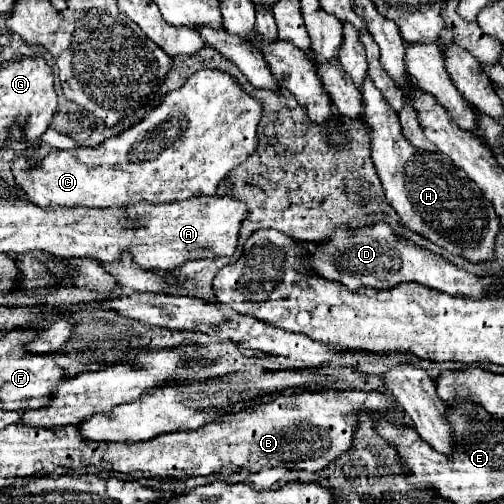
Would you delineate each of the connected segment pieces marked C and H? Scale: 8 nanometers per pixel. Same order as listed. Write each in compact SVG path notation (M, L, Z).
M198 70L190 76L190 80L186 80L186 84L174 92L170 92L162 104L158 108L154 108L142 122L138 122L134 128L128 128L124 130L122 134L118 136L112 136L108 140L104 140L98 148L72 148L72 150L58 150L58 152L52 152L48 154L42 162L36 162L36 164L30 164L28 158L24 156L16 156L14 162L12 162L12 172L14 172L14 178L16 178L16 184L26 192L26 198L30 198L34 204L42 206L42 208L50 208L52 206L86 206L86 208L110 208L110 206L126 206L126 204L136 204L136 202L170 202L170 200L186 200L190 196L196 196L196 194L216 194L216 188L220 186L220 182L224 180L226 172L230 172L234 166L238 166L240 162L244 162L252 152L254 148L258 146L258 140L256 140L256 126L260 122L260 116L262 116L262 106L250 96L246 96L238 82L220 72L220 70Z
M370 78L364 80L360 92L364 98L366 126L372 128L372 160L382 180L386 200L398 212L402 224L468 262L478 264L494 260L494 242L500 232L500 218L490 200L484 198L482 190L448 156L442 156L442 152L418 150L402 136L394 108Z

